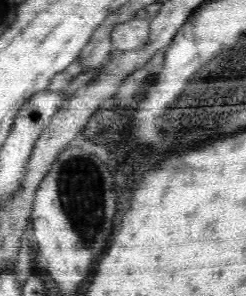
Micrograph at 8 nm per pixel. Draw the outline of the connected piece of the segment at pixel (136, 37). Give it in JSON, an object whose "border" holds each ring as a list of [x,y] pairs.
{"border":[[[137,17],[120,22],[112,28],[111,42],[114,49],[128,52],[138,48],[144,48],[148,44],[150,36],[150,23],[148,18],[138,19]]]}

